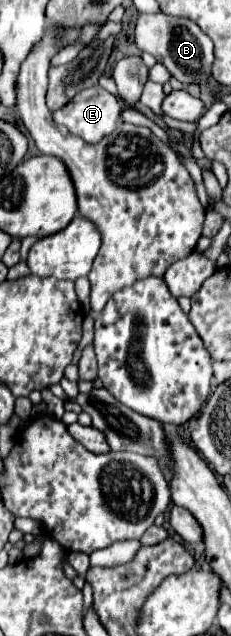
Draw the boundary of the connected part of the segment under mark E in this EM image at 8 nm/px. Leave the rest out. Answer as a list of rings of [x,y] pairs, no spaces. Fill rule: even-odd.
[[[101,86],[77,92],[65,106],[53,112],[55,124],[63,124],[89,144],[101,142],[103,136],[111,134],[119,124],[119,116],[119,100]]]

